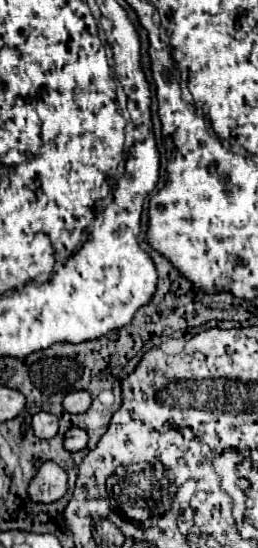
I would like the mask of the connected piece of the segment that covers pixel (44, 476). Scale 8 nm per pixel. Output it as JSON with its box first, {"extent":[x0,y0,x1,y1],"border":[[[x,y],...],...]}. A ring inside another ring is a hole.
{"extent":[27,461,67,503],"border":[[[53,461],[41,465],[37,475],[27,487],[27,493],[33,501],[39,503],[53,503],[67,493],[67,473]]]}

